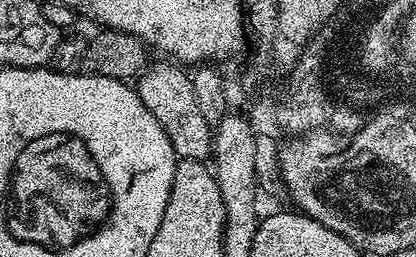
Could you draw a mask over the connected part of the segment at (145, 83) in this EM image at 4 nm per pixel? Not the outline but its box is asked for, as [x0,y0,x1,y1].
[135,60,214,159]

